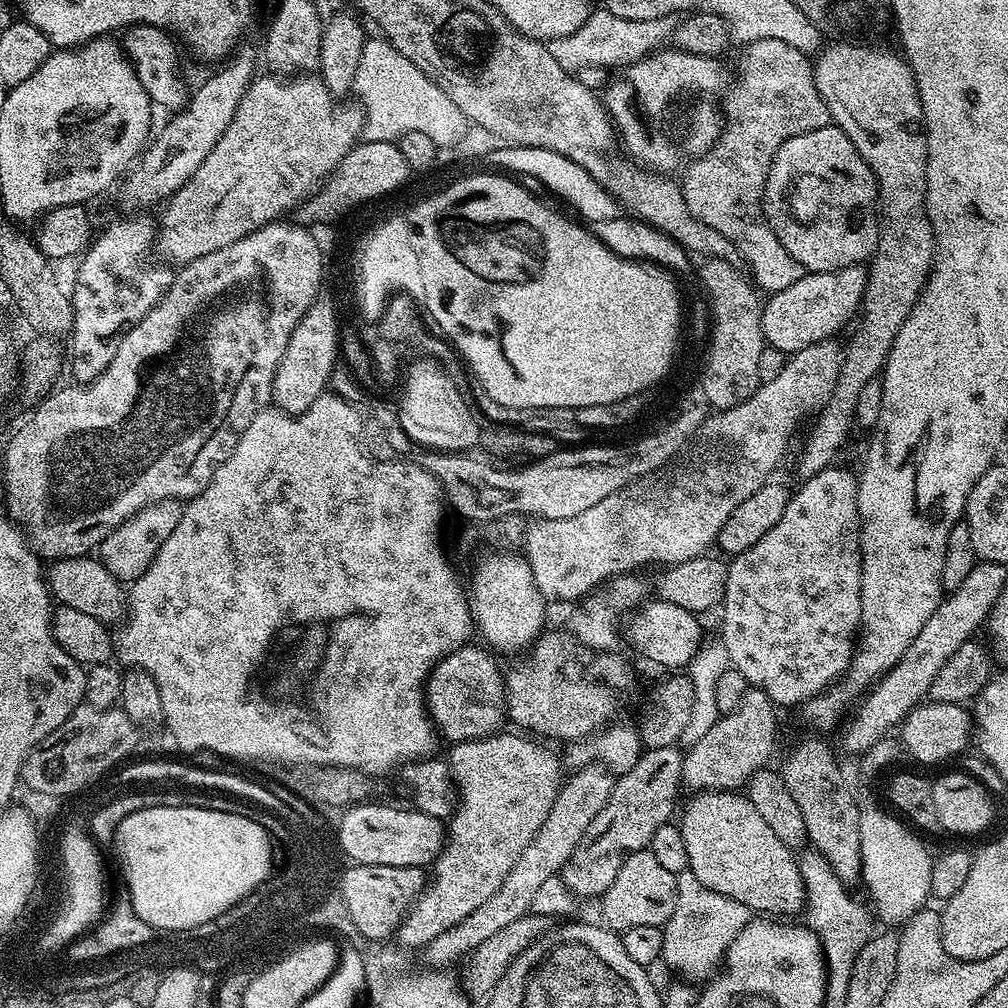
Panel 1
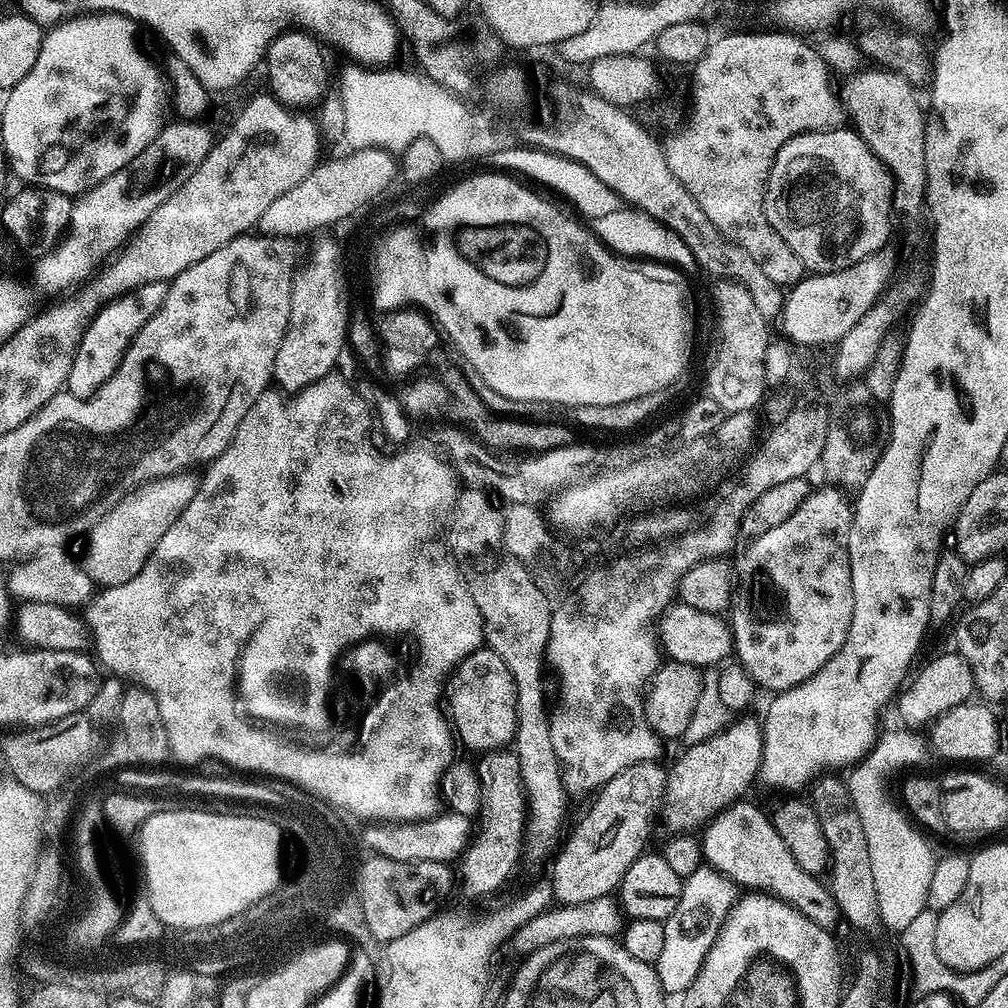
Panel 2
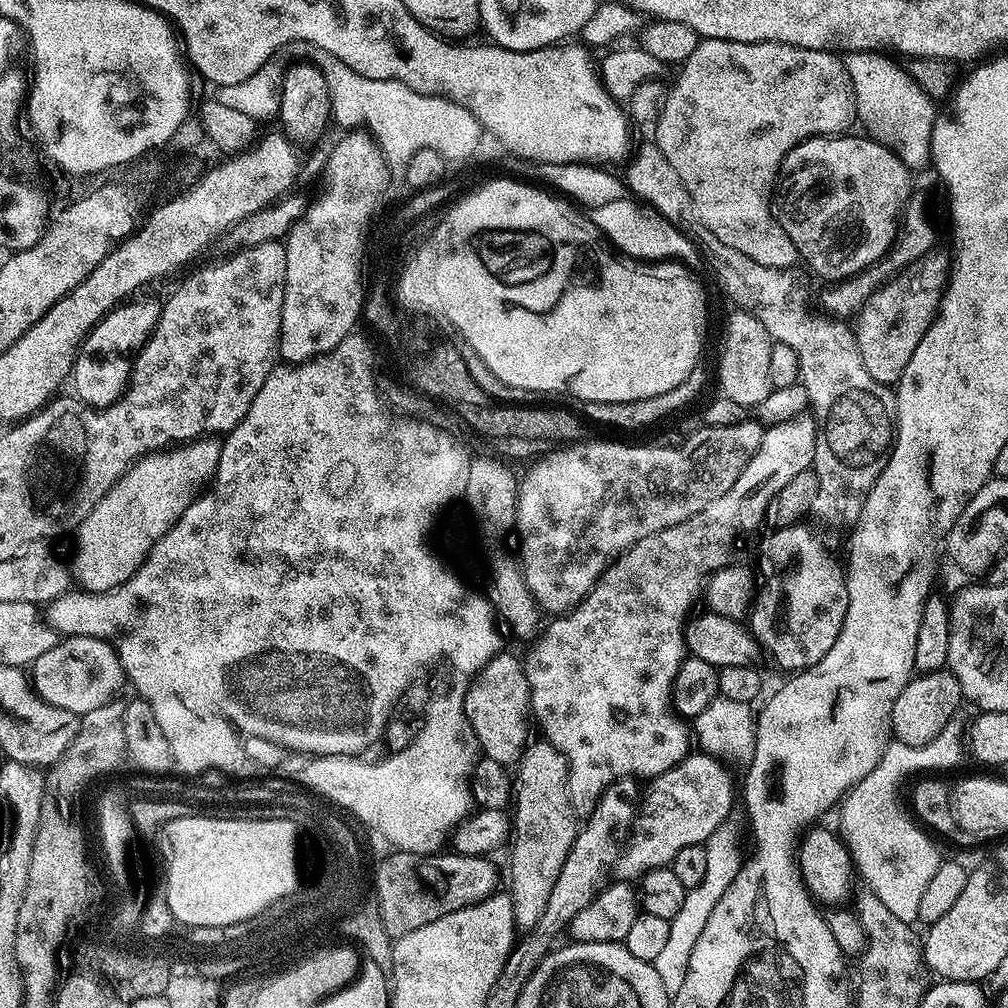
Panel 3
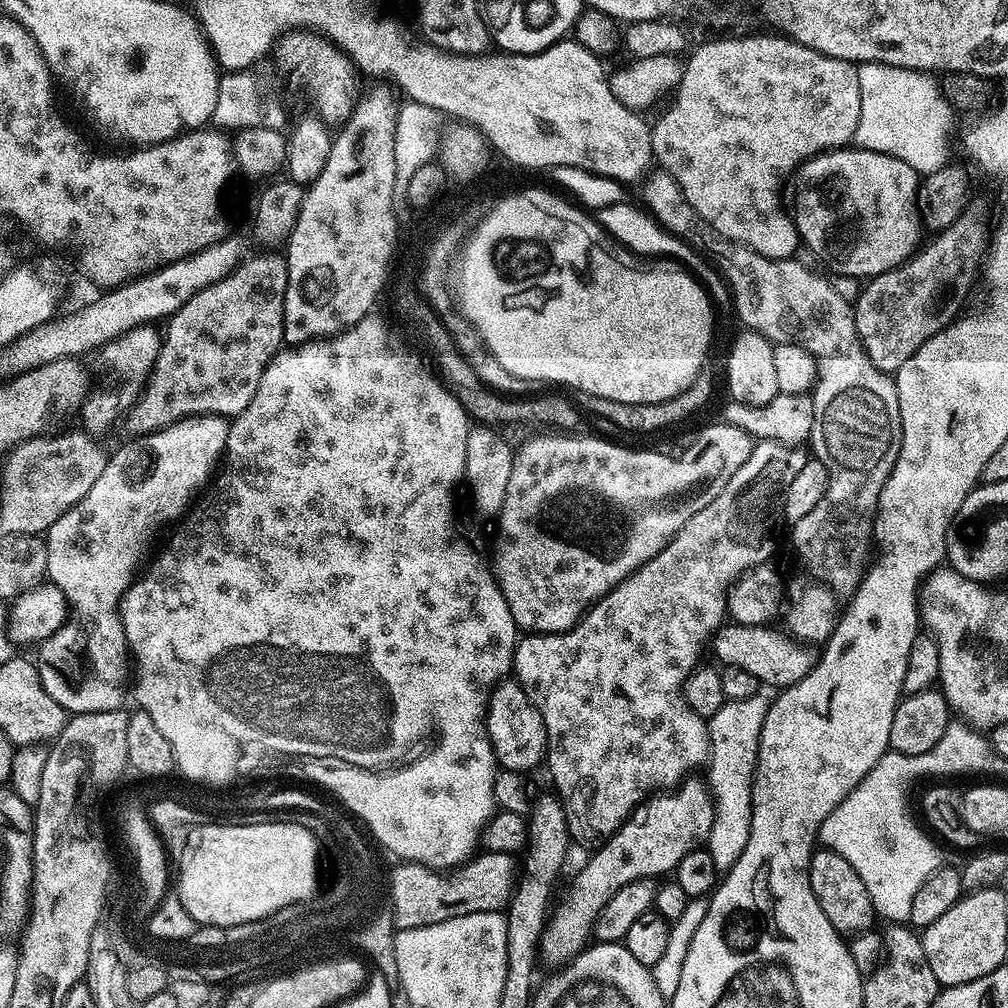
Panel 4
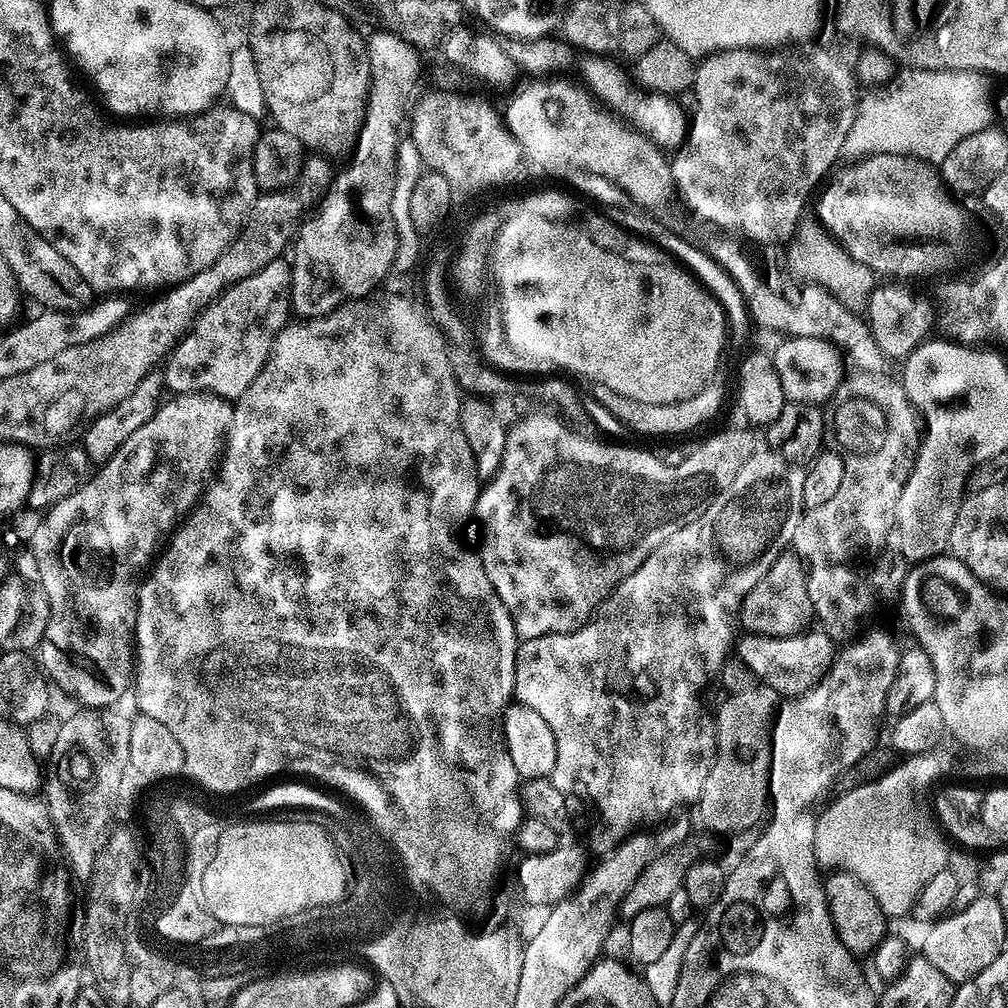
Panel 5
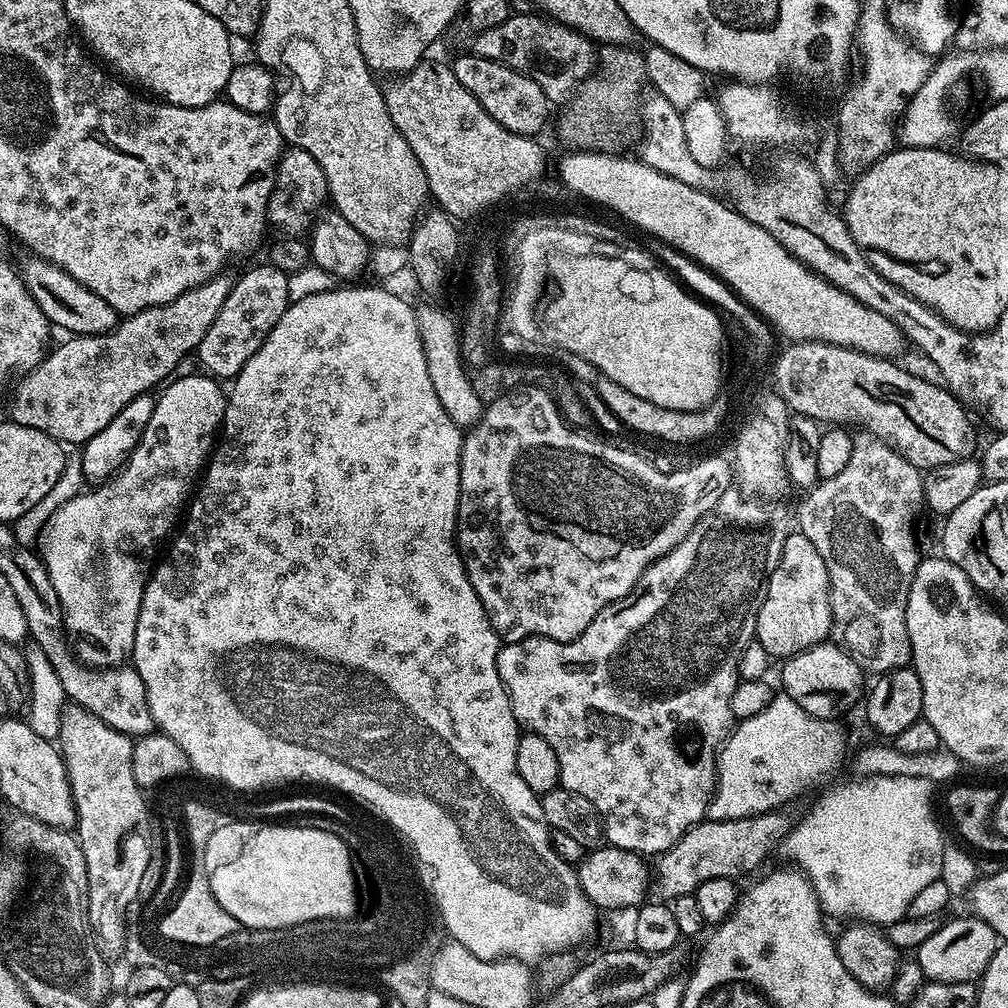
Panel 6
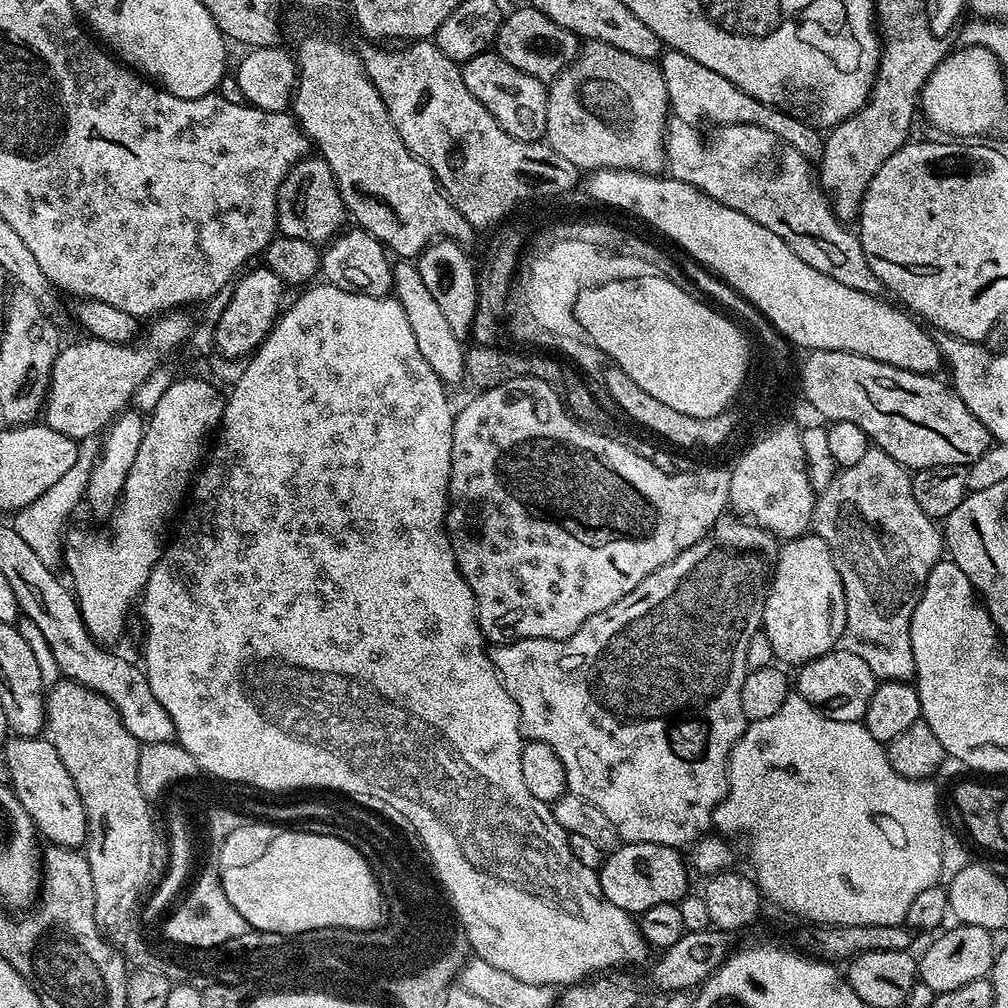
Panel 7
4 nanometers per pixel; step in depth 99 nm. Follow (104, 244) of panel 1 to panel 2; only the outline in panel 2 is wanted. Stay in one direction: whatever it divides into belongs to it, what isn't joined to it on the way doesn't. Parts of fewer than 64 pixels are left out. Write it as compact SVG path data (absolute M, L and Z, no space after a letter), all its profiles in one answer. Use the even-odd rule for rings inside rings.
M154 282L141 288L135 288L132 292L127 292L124 296L112 300L104 305L96 317L88 324L86 334L82 334L82 342L74 354L74 362L70 366L70 374L66 390L74 394L74 398L90 398L104 385L118 370L130 342L158 314L158 310L164 301L164 295L168 292L168 284L165 282Z

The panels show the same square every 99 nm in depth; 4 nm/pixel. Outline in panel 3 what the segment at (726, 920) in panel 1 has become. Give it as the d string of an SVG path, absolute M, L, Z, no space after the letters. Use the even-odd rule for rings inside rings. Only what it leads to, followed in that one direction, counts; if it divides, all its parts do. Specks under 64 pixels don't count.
M725 822L718 826L718 830L710 834L710 838L703 846L706 850L706 874L702 877L702 882L698 882L698 886L685 891L682 910L678 910L678 914L674 914L671 920L670 938L654 961L658 970L658 978L662 978L662 986L666 986L673 993L682 990L682 982L688 969L690 954L694 950L694 942L702 938L702 930L706 928L706 918L710 918L710 910L718 906L718 898L726 894L726 890L740 873L742 855L740 856L740 828L738 825Z

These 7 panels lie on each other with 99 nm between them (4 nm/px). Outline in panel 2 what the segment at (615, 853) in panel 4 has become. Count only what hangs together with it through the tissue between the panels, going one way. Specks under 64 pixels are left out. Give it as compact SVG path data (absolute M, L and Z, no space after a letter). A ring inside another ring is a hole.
M752 714L741 715L737 720L740 721L729 723L714 738L687 745L672 768L670 764L662 801L662 820L664 816L669 833L692 834L703 829L722 810L743 801L748 787L757 783L764 745L762 724Z

